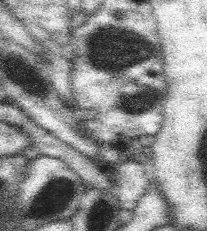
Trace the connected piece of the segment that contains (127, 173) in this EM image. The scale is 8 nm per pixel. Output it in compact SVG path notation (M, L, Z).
M127 159L112 168L117 183L115 193L120 199L120 207L134 211L135 206L151 187L149 179L143 170L143 164Z

